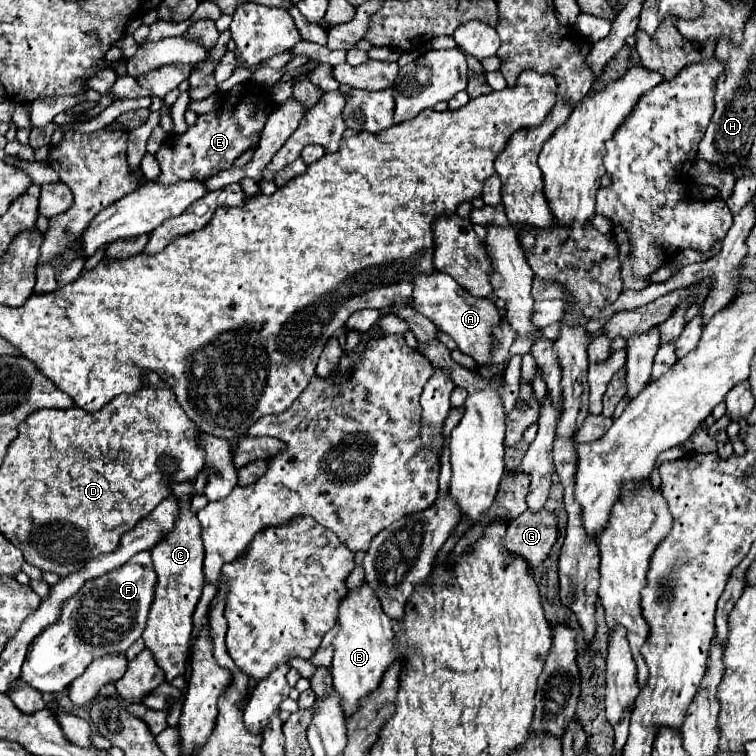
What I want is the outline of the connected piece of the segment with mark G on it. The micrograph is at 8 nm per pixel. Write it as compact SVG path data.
M524 511L518 519L512 519L506 527L504 547L512 555L528 561L528 567L538 567L556 543L556 519L548 511L530 513Z

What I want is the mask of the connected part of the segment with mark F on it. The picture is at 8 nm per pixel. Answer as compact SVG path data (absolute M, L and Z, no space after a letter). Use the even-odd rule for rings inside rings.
M140 551L122 567L86 581L76 595L64 601L58 621L32 641L18 681L40 693L58 693L80 677L94 659L124 655L146 629L148 613L154 603L154 587L156 571L150 551Z

